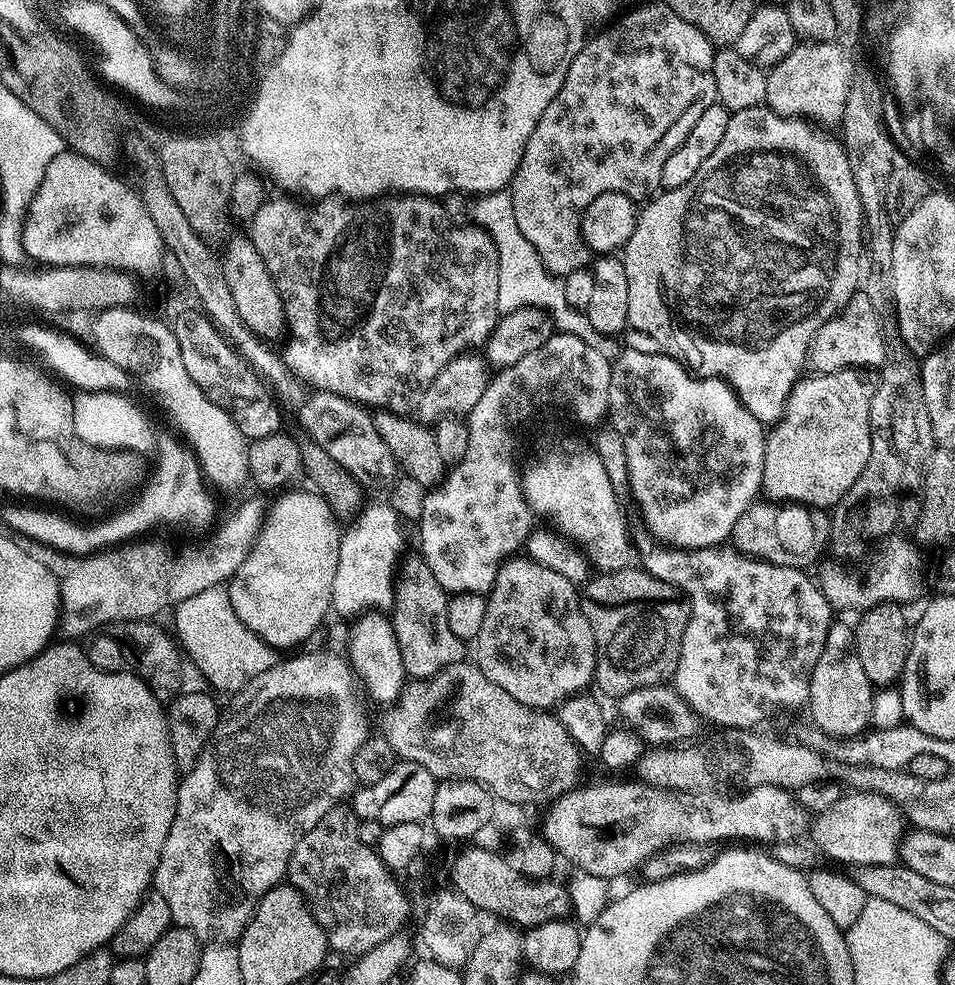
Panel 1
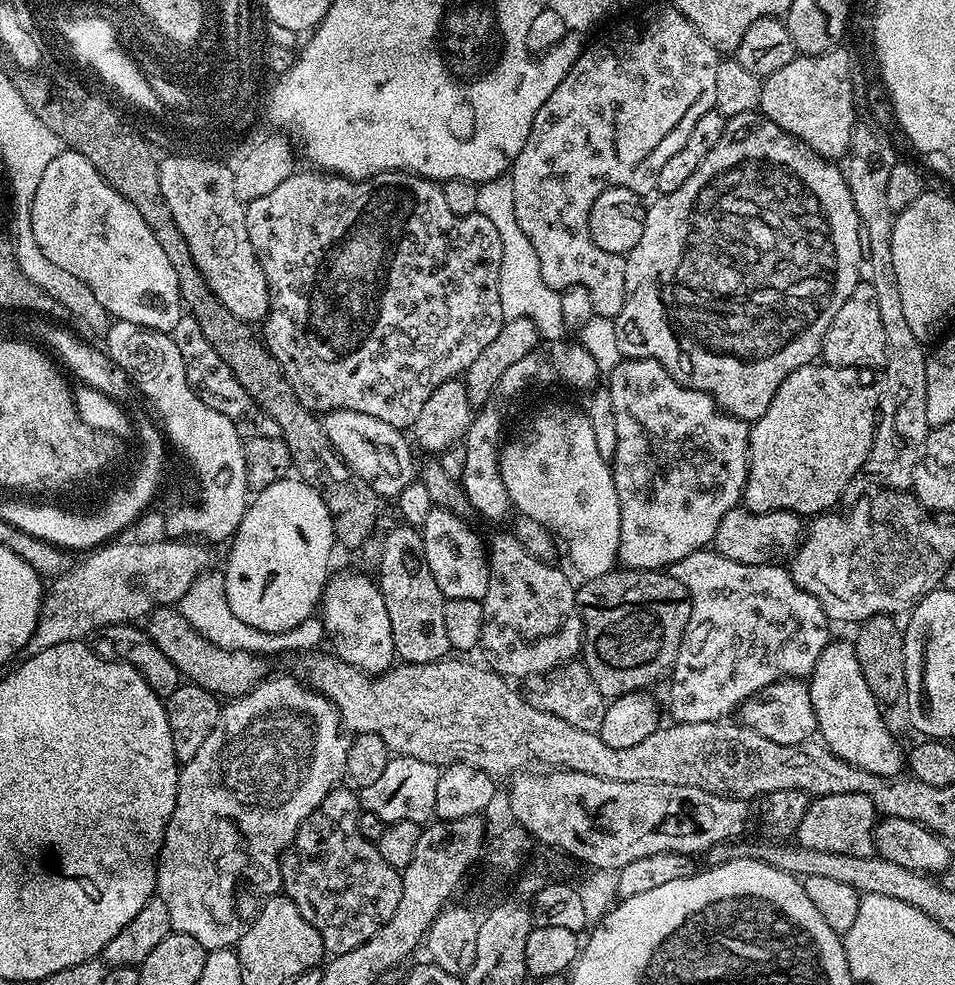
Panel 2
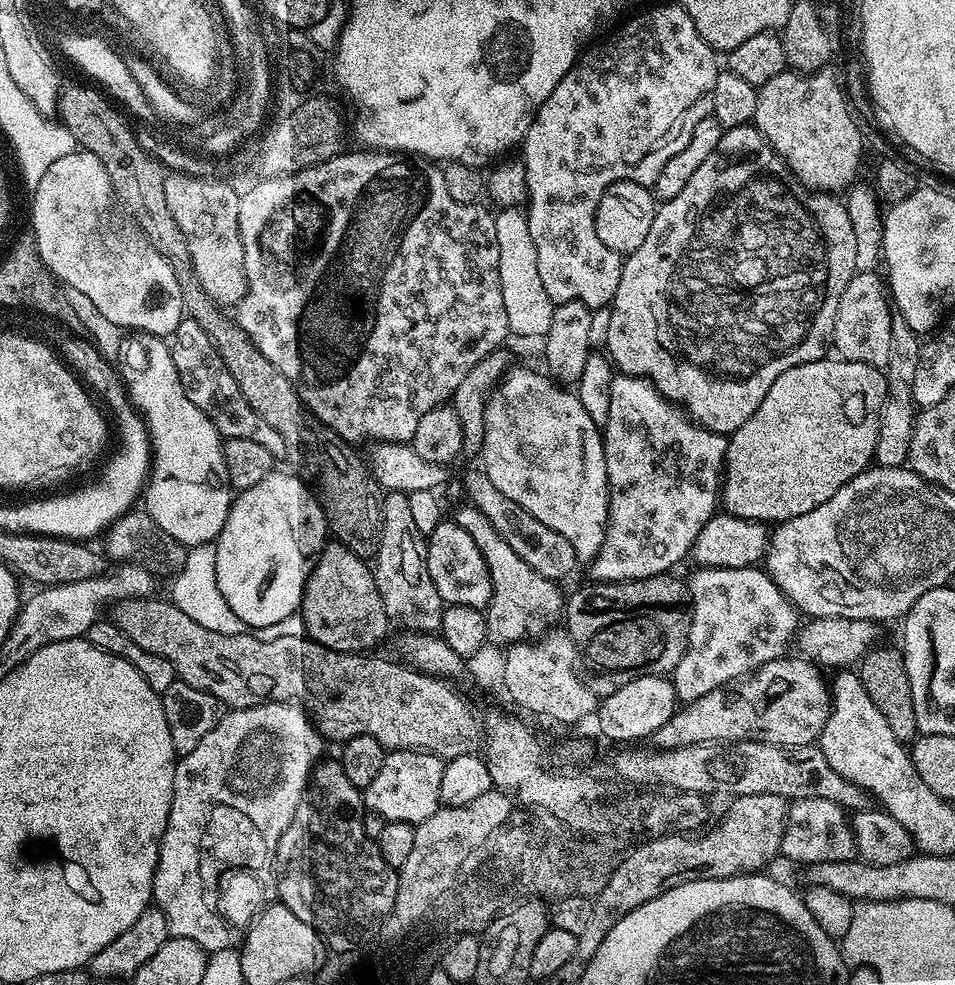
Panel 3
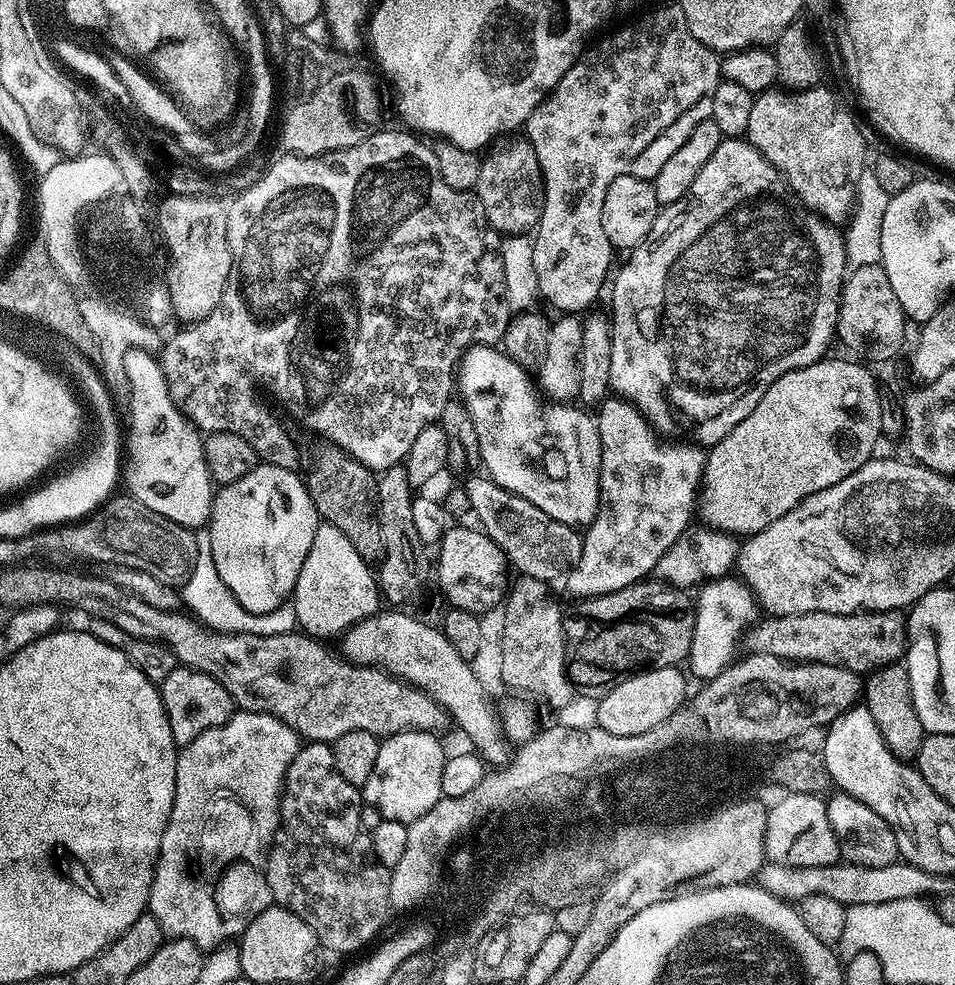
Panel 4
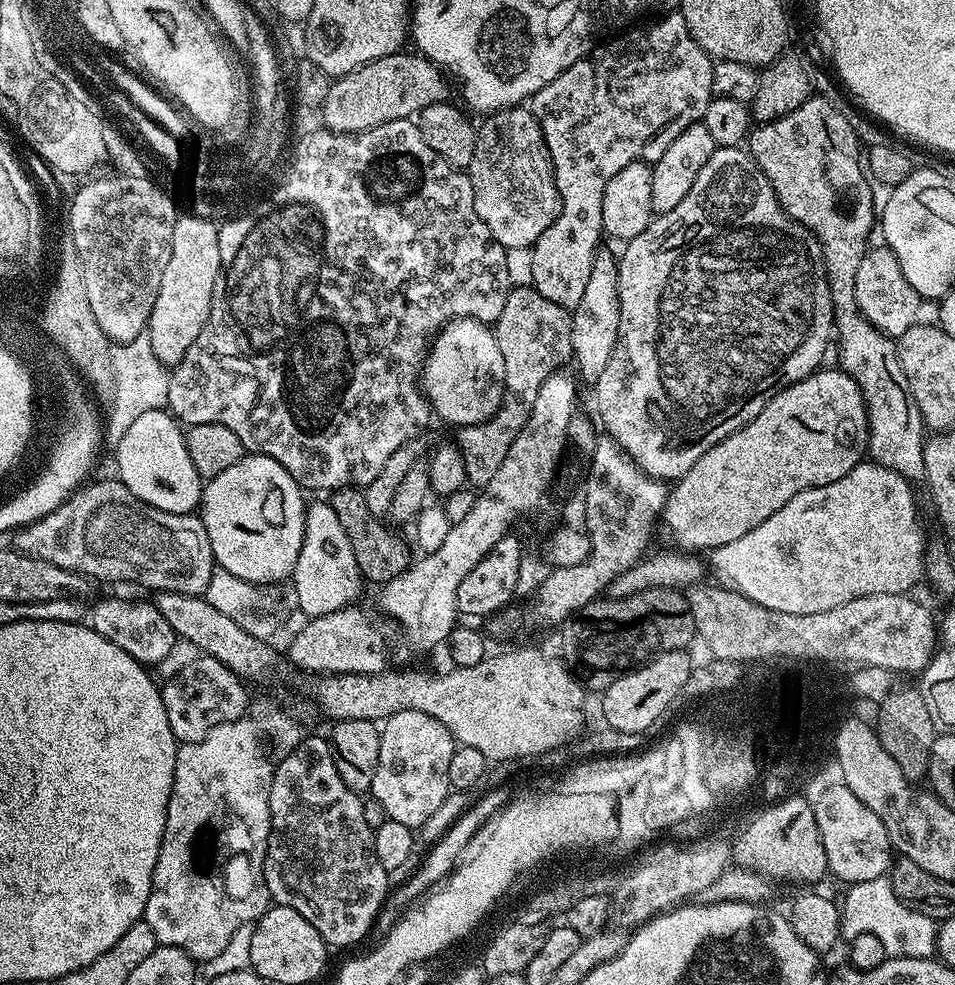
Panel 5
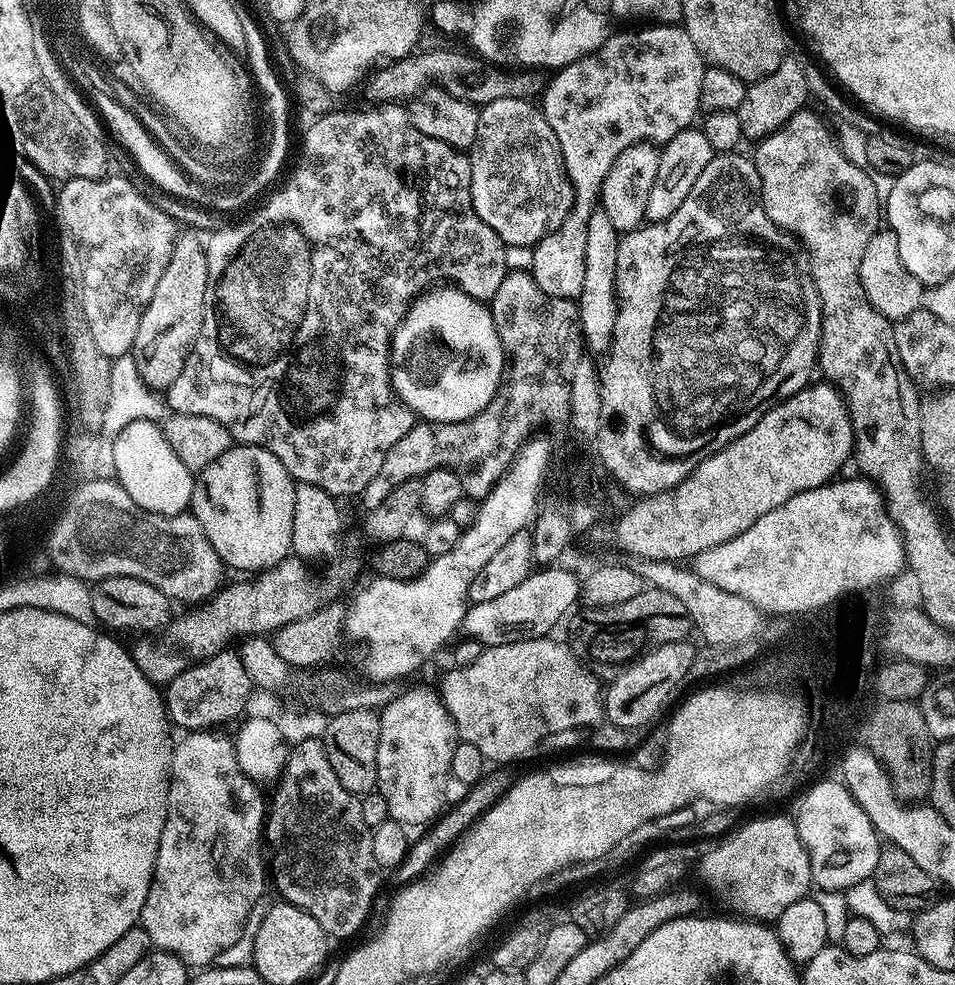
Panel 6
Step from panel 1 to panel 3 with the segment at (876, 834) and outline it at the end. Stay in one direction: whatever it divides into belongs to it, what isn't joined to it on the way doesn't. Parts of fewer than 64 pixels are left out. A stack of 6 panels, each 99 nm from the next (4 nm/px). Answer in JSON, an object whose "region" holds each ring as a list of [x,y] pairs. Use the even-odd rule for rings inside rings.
{"region":[[[806,798],[791,801],[788,809],[788,828],[784,831],[780,856],[793,860],[799,866],[818,862],[851,860],[857,855],[856,840],[845,809],[826,798]]]}

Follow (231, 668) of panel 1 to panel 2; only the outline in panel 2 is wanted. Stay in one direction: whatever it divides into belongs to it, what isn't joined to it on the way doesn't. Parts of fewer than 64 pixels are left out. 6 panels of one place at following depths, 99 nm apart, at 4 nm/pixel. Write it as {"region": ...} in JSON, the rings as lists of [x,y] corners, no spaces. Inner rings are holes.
{"region":[[[197,575],[193,580],[190,590],[178,602],[180,613],[210,642],[223,648],[234,648],[237,652],[255,652],[265,658],[280,656],[283,652],[296,652],[301,648],[304,654],[311,654],[321,647],[320,644],[326,635],[323,619],[313,618],[302,622],[300,627],[291,632],[263,632],[254,626],[246,626],[234,610],[230,610],[230,602],[226,598],[223,575],[204,576]]]}

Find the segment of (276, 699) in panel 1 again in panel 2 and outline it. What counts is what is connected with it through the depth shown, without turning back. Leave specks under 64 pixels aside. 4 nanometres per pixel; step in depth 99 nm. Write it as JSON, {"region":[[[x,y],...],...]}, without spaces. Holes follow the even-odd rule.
{"region":[[[269,675],[253,692],[229,699],[223,705],[219,722],[214,726],[214,730],[210,730],[210,738],[206,738],[206,742],[202,742],[201,748],[198,749],[198,754],[194,754],[194,758],[190,758],[190,762],[186,762],[180,768],[174,814],[170,814],[170,822],[164,832],[164,845],[160,847],[160,862],[156,870],[156,892],[162,898],[162,902],[166,902],[166,910],[170,910],[173,932],[190,934],[190,938],[202,942],[202,946],[209,950],[232,948],[239,945],[242,923],[240,924],[240,916],[236,913],[236,895],[238,895],[241,885],[234,880],[233,886],[232,878],[224,878],[224,884],[222,884],[222,874],[218,874],[220,864],[224,868],[228,866],[230,870],[236,870],[234,866],[238,866],[244,886],[253,884],[254,887],[261,888],[264,894],[279,893],[282,888],[280,857],[288,849],[288,845],[292,843],[302,822],[320,805],[322,798],[326,798],[329,790],[339,781],[336,779],[341,779],[344,776],[348,742],[349,737],[342,731],[340,711],[321,692],[315,692],[314,689],[308,687],[307,683],[300,681],[299,684],[292,676]]]}

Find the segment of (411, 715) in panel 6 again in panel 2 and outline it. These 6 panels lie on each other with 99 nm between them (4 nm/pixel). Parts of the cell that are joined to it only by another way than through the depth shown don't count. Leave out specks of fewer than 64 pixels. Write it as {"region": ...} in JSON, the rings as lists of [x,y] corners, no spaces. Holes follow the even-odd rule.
{"region":[[[393,755],[383,774],[371,786],[359,789],[358,795],[363,811],[378,814],[378,818],[382,818],[385,824],[414,822],[421,826],[427,825],[436,816],[440,774],[441,769],[430,762]]]}

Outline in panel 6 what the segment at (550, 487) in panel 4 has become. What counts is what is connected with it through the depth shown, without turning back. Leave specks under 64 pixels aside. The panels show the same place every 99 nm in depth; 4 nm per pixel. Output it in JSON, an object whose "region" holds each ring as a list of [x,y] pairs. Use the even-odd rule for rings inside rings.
{"region":[[[436,286],[417,296],[391,340],[392,391],[424,422],[462,422],[478,414],[500,389],[505,367],[491,307],[456,286]]]}

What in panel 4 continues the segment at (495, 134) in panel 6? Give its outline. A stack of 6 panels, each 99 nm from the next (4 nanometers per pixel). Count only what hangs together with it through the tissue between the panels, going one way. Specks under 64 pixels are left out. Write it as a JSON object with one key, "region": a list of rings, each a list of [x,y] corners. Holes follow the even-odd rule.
{"region":[[[505,134],[495,141],[483,153],[478,182],[474,195],[482,202],[482,210],[490,222],[490,226],[501,234],[528,234],[540,222],[540,209],[544,207],[544,182],[540,178],[538,154],[534,154],[534,146],[523,134]]]}

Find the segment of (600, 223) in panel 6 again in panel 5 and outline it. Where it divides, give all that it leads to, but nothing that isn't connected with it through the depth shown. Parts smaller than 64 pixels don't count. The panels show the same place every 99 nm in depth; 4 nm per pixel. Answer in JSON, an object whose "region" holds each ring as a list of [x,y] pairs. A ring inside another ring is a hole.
{"region":[[[608,246],[601,247],[594,258],[594,270],[590,270],[590,279],[582,294],[582,302],[571,309],[572,313],[572,360],[580,367],[578,376],[581,381],[595,382],[606,370],[606,362],[610,362],[610,354],[614,354],[614,346],[620,337],[620,299],[618,298],[617,257],[612,256]]]}

